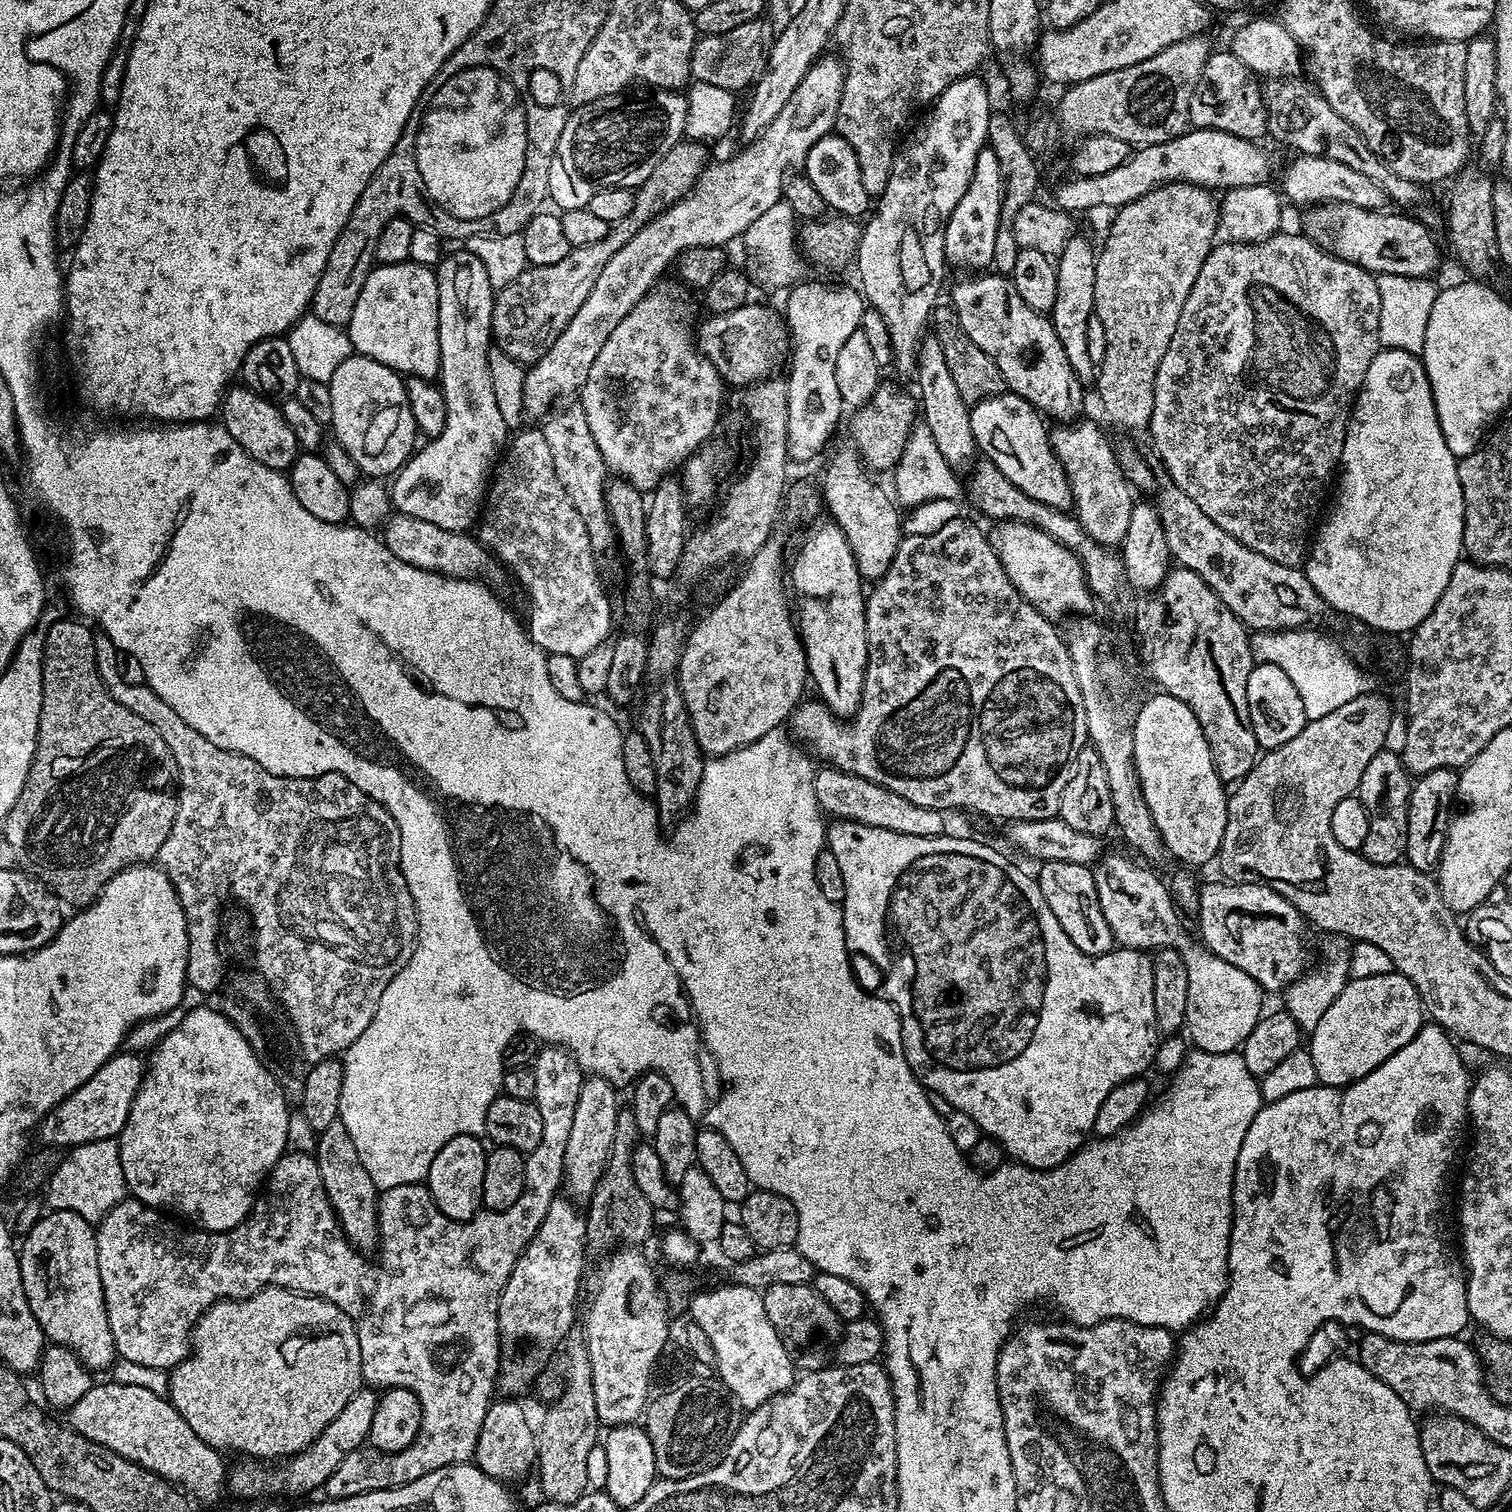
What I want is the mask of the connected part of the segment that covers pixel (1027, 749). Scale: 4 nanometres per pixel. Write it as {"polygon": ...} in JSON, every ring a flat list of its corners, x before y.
{"polygon":[[964,519,946,522,946,526,942,526,942,530,934,530,934,534,904,536,898,546,898,554,894,554,894,562,890,562,890,570,886,570,881,580,871,585,866,596,868,661,864,671,862,702,855,717,849,720,838,717,819,699,805,699,792,712,791,731,817,761,841,768,843,772,852,772,886,790,894,790,894,794,900,794,902,798,906,798,906,802,914,802,914,806,941,810,965,808,968,812,981,812,984,816,993,816,996,820,1004,820,1003,822,1059,817,1062,790,1066,790,1066,782,1070,782,1072,765,1080,751,1089,743,1086,706,1068,646,1065,637,1056,633,1057,625,1047,620,1019,592,1014,582,1010,582,986,532]]}

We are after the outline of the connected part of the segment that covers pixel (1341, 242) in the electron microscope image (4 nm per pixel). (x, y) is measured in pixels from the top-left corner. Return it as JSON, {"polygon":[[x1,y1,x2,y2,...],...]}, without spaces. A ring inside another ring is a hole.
{"polygon":[[1318,204,1307,209,1304,216,1303,235,1314,241,1315,244,1324,245,1327,251,1337,256,1339,260,1354,262,1362,266,1367,272,1385,276,1398,274,1408,278,1428,278,1432,271,1440,264,1440,252,1436,249,1436,240,1433,229,1429,228,1423,219,1415,220,1412,214,1401,214,1399,211,1373,210,1359,208,1353,204]]}

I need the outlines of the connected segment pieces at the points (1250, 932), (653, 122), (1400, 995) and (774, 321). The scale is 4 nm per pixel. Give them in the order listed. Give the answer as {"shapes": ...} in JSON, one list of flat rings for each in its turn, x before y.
{"shapes":[[[1223,882,1224,884,1205,883,1200,889,1200,914,1199,919,1204,920,1204,936,1202,943,1218,958,1226,958,1230,966,1238,966,1265,993,1280,992,1284,987,1295,985,1296,981,1305,975,1304,963,1308,960,1308,948,1304,945,1304,928,1306,921,1300,911,1282,898,1270,886,1261,884,1241,884,1239,882]],[[656,90,648,95,652,96,640,96,637,100,631,100,628,94,607,96,569,111,568,120,556,143,556,152,552,155,548,175,548,200,556,203,557,209,586,208,590,198,594,198,598,190,639,188,646,182,646,178,650,178,650,174,658,166,658,162,662,162,664,155,675,144,680,143,684,136,687,114,685,97,676,90]],[[1393,970,1386,974,1374,974,1370,978,1349,979,1342,994,1334,998,1334,1006,1330,1006,1326,1014,1316,1016,1314,1022,1316,1025,1312,1028,1312,1037,1309,1040,1307,1037,1306,1049,1313,1060,1316,1079,1326,1088,1344,1088,1382,1066,1386,1058,1402,1050,1406,1042,1415,1038,1418,1030,1426,1023,1426,1009,1414,982]],[[749,302,743,304,738,310,729,312,717,312,707,317,700,324,700,329,695,329,694,343,701,356,708,360,720,371,721,376,729,385,742,384,749,386,757,381,767,380,773,374,779,373,780,363,787,361,790,356,790,337,788,335,788,325,781,313,772,308,767,308,764,304]]]}

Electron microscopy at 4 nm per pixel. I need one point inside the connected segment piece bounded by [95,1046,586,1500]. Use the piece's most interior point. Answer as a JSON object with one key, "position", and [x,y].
{"position":[426,1314]}

